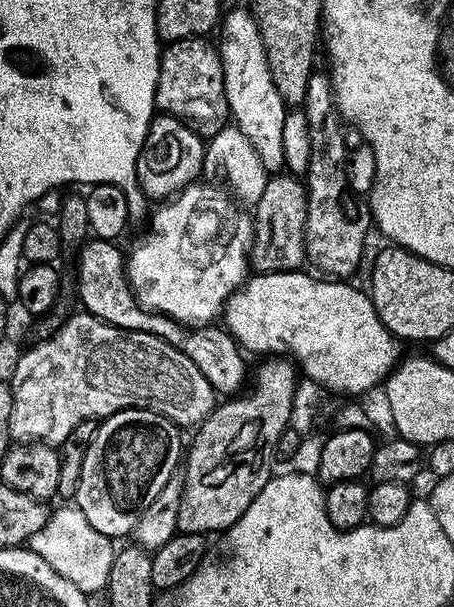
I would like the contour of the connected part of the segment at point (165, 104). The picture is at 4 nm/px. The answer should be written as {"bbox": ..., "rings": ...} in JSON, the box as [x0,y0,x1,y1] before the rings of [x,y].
{"bbox":[156,38,231,140],"rings":[[[209,38],[175,40],[162,51],[156,107],[158,113],[179,118],[207,140],[228,127],[231,118],[221,53],[211,41]]]}

